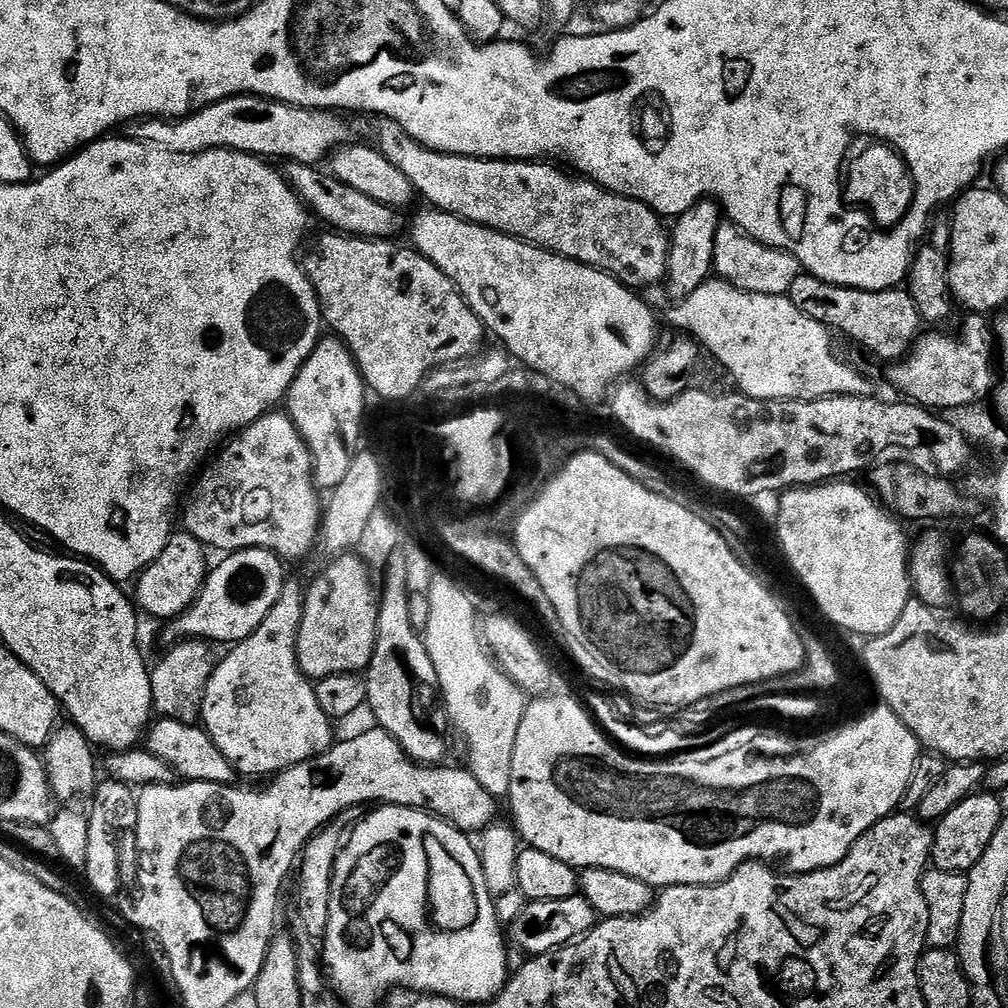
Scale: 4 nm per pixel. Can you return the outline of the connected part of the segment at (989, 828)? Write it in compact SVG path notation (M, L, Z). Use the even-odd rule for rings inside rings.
M973 794L966 797L950 814L935 821L932 833L931 863L947 872L967 874L986 854L986 846L990 846L990 838L998 830L1000 820L1006 815L1005 809L1000 809L1001 797L996 794Z

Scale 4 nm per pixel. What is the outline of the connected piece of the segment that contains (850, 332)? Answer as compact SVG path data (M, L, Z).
M801 274L794 278L791 284L787 285L786 294L802 310L802 314L810 314L818 322L822 322L833 333L845 336L848 340L853 340L860 348L865 348L868 352L873 352L880 360L887 362L899 362L904 359L912 350L922 332L922 321L920 311L914 302L914 298L903 287L887 288L881 292L871 292L870 290L858 290L857 288L847 288L831 284L825 280L820 280L816 276Z

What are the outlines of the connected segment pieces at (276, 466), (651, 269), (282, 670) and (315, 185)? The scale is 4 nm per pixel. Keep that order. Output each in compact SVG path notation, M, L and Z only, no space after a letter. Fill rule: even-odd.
M273 410L257 418L257 420L248 425L248 427L241 428L239 432L235 433L235 435L219 449L218 455L199 473L199 476L200 481L197 482L196 489L193 490L192 497L188 500L188 505L186 505L186 500L182 508L182 520L184 516L182 528L183 531L190 533L191 536L197 536L201 545L207 546L209 549L211 549L210 547L221 548L221 553L224 554L241 552L243 548L266 548L268 551L275 552L277 556L288 561L302 559L317 543L320 534L320 525L322 523L322 496L316 487L315 478L312 477L312 455L306 446L306 442L297 434L294 422L283 411Z
M383 118L375 121L372 136L375 147L382 155L390 158L406 178L410 178L412 187L421 197L425 196L431 207L448 212L463 220L492 228L525 244L534 244L547 252L577 260L580 264L594 270L602 270L633 290L648 288L665 279L668 271L668 250L670 232L665 221L637 200L629 196L619 196L617 192L608 192L587 178L571 180L564 172L559 172L552 162L533 162L530 160L485 160L479 156L455 156L445 152L435 152L425 144L419 144L398 122Z
M292 578L285 579L284 589L274 602L274 610L266 614L262 626L250 634L250 638L241 640L231 649L232 652L224 661L217 663L212 670L212 677L204 691L204 701L200 707L202 727L209 738L222 750L232 767L243 776L275 777L287 768L298 766L315 756L327 752L334 743L332 737L333 721L322 714L318 706L315 687L310 686L307 676L301 672L296 657L296 631L302 620L304 609L305 585Z
M310 164L283 165L282 171L300 198L300 203L309 209L313 217L328 223L329 229L342 232L346 236L360 236L364 240L379 240L381 238L395 237L395 232L400 228L397 209L386 206L382 202L374 202L367 194L346 186L341 180L327 171L319 172L319 167Z

